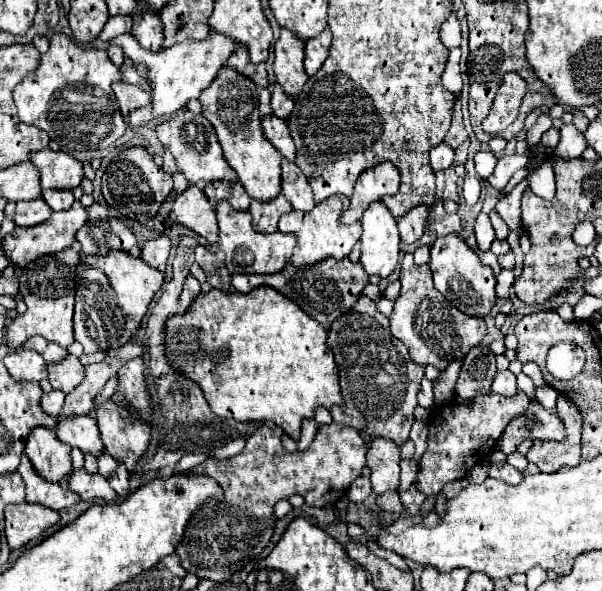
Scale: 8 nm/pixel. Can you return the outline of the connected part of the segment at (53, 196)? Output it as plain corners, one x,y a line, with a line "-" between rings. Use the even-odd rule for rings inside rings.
46,190
42,192
42,198
46,200
46,204
58,212
58,210
68,210
74,202
74,196
70,190

